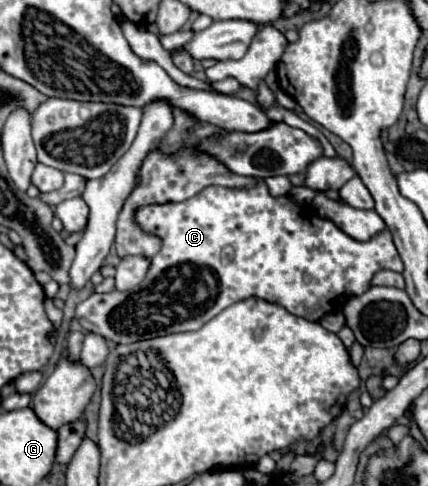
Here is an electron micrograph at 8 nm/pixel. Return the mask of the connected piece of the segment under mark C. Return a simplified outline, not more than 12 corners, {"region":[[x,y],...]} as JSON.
{"region":[[251,188],[145,206],[135,296],[75,308],[115,344],[199,330],[249,296],[319,320],[403,272]]}

